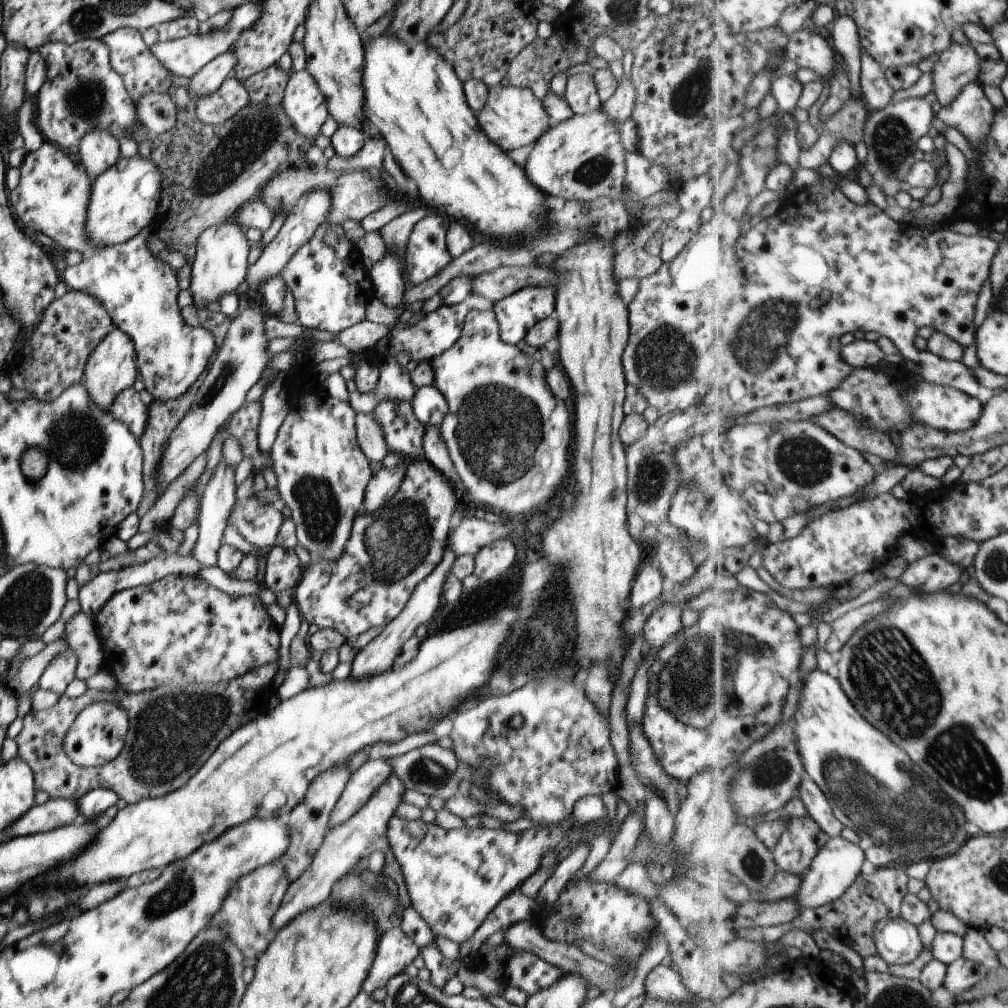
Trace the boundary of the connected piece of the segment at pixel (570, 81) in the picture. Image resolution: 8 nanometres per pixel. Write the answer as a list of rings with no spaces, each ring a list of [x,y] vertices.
[[[586,71],[568,76],[564,98],[573,114],[584,116],[602,106],[592,78],[593,76],[587,74]]]

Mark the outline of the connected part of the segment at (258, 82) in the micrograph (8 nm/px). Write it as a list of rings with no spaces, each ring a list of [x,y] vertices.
[[[274,64],[243,80],[250,102],[268,104],[268,106],[281,104],[290,75],[291,72],[283,71],[278,68],[278,64]]]

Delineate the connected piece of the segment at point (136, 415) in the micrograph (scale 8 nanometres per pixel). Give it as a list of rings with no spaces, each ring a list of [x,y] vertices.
[[[134,387],[126,388],[124,392],[118,394],[116,400],[112,402],[110,411],[118,422],[124,422],[130,428],[130,432],[138,440],[141,439],[148,422],[149,407],[144,405]]]

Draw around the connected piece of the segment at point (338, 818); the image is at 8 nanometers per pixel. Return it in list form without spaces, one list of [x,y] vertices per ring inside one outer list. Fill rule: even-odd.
[[[370,758],[364,762],[353,772],[350,780],[346,783],[336,806],[331,812],[329,828],[336,828],[336,826],[350,820],[370,800],[374,790],[378,790],[378,786],[386,778],[390,778],[392,774],[392,766],[388,764],[386,759]]]

